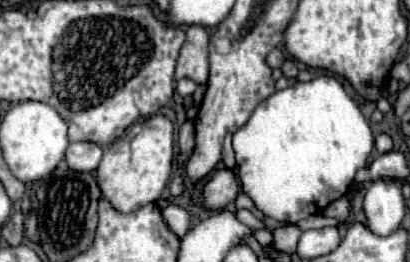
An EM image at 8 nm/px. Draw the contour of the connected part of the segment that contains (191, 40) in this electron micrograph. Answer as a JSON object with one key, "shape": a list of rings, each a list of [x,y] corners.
{"shape":[[[200,25],[186,29],[186,41],[176,63],[176,81],[188,77],[196,83],[208,81],[208,33]]]}

